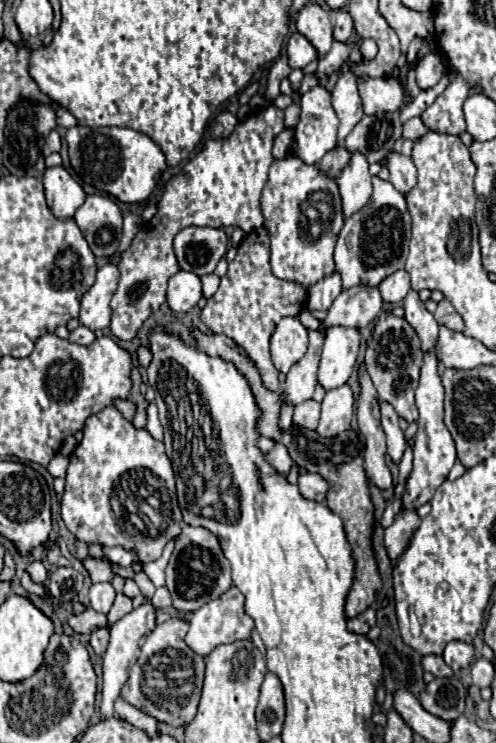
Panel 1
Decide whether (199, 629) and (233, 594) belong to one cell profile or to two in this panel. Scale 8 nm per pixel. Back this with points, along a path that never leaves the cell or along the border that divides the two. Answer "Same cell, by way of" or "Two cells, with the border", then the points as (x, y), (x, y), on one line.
Same cell, by way of (204, 627), (225, 602)

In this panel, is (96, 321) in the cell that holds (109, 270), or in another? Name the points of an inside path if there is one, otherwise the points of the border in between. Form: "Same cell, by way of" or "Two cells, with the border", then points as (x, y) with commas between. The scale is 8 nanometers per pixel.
Same cell, by way of (102, 297)

